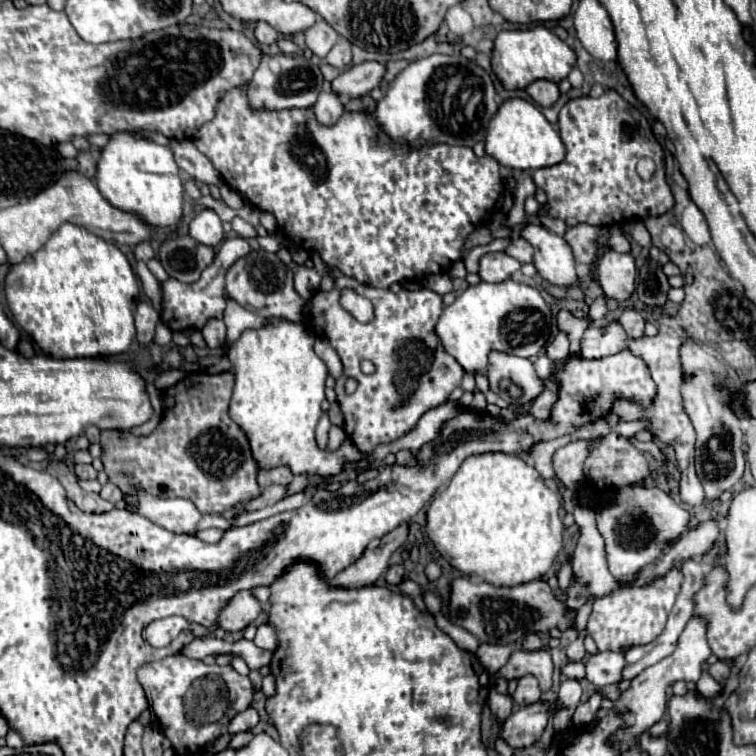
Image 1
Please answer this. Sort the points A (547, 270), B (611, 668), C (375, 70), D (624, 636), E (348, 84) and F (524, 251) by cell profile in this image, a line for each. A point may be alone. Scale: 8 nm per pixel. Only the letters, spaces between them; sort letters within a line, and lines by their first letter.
A
B
C E
D
F

